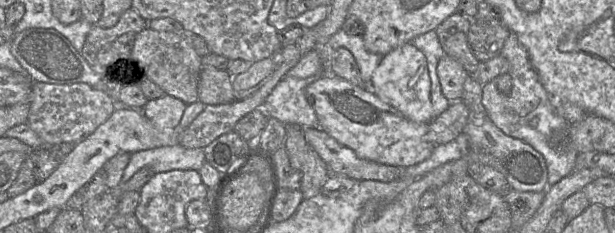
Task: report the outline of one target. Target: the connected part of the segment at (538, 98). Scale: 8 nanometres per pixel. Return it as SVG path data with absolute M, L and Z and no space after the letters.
M509 33L501 55L508 61L508 73L512 79L509 94L500 92L496 80L482 86L482 105L490 119L506 135L531 145L545 159L547 166L547 186L552 186L575 170L575 160L579 153L552 145L555 130L565 130L569 123L558 114L550 103L550 96L540 82L528 53L514 33Z

